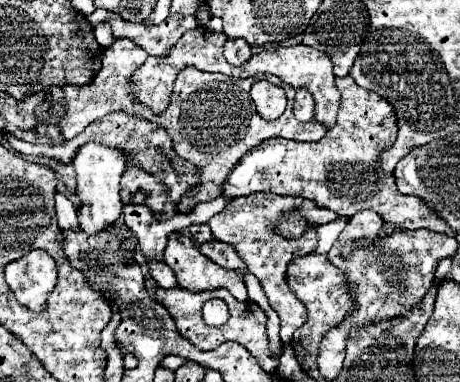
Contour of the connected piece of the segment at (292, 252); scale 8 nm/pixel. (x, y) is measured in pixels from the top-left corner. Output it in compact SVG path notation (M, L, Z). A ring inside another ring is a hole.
M250 194L244 198L230 200L226 204L226 208L222 212L218 212L216 216L212 216L208 222L214 238L234 246L236 252L240 254L240 258L246 262L248 270L260 280L260 284L270 300L270 306L278 312L280 320L282 320L280 338L284 344L288 344L294 330L298 326L302 326L302 322L306 322L306 306L302 306L302 302L294 296L294 292L286 284L286 266L294 256L304 256L304 254L314 252L318 246L316 228L322 224L334 222L334 220L338 220L338 214L334 214L332 210L314 206L314 202L310 202L306 198L278 196L278 194ZM294 210L298 210L306 218L306 232L296 240L278 236L274 232L278 228L278 218L282 218L286 212L294 212Z

